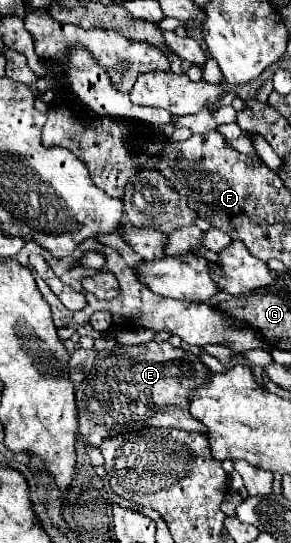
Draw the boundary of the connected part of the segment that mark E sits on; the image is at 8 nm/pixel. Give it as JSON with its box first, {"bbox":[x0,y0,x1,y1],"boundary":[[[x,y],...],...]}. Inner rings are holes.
{"bbox":[76,342,208,446],"boundary":[[[170,342],[116,346],[114,350],[98,352],[88,378],[76,388],[78,432],[94,446],[106,436],[118,436],[144,426],[198,430],[206,434],[206,428],[190,416],[186,402],[190,388],[206,382],[206,372],[208,368],[196,354],[174,348]]]}

